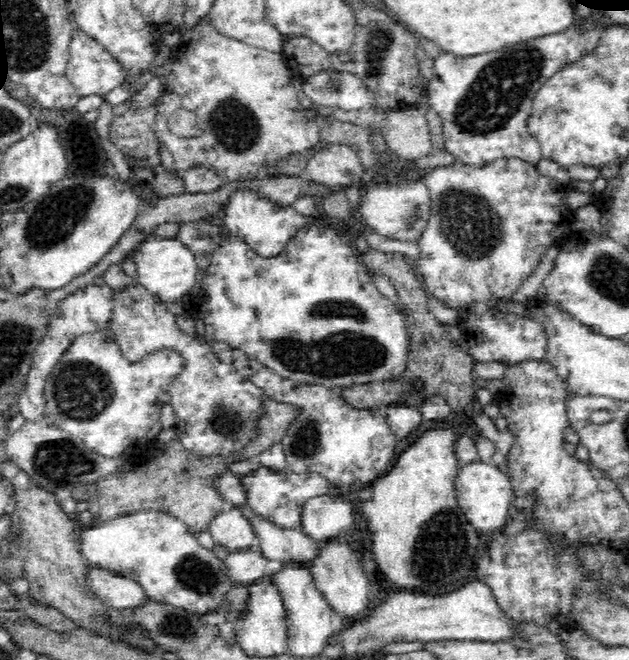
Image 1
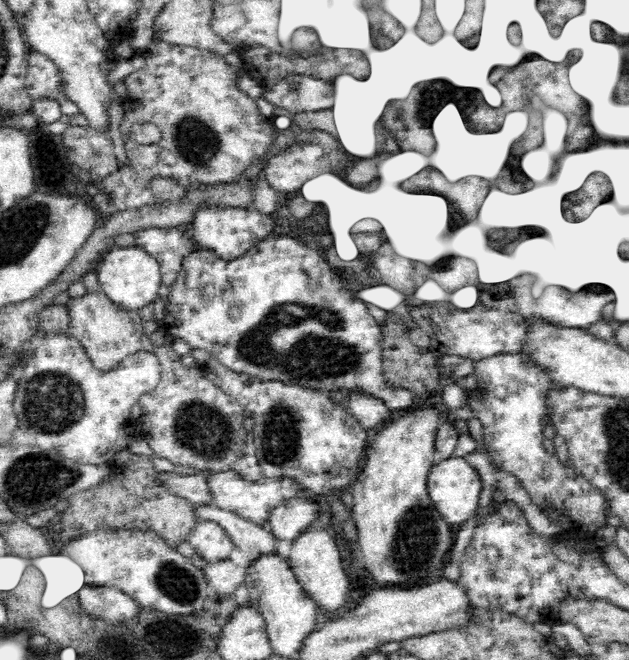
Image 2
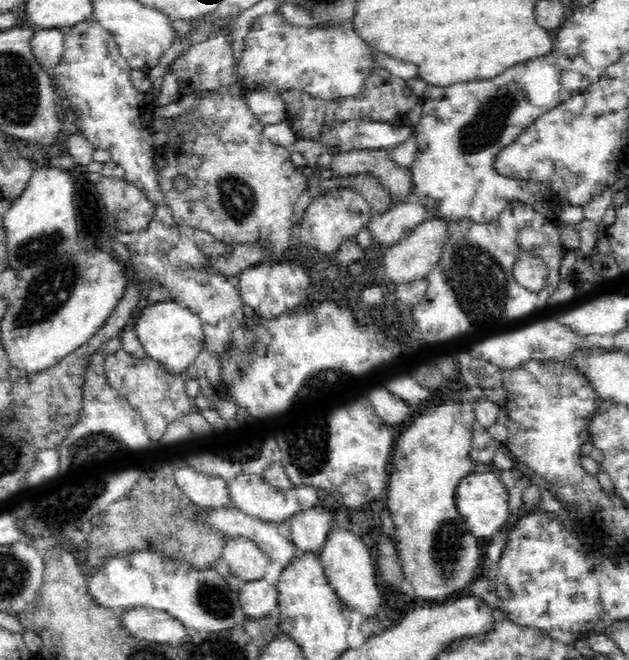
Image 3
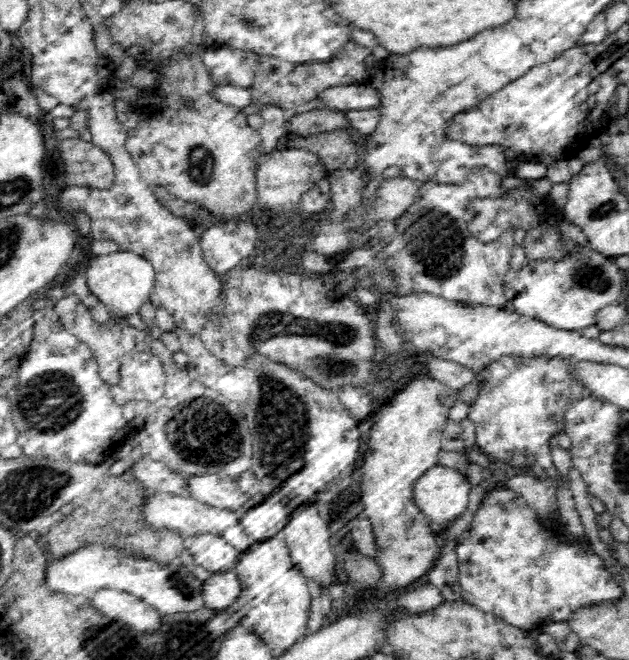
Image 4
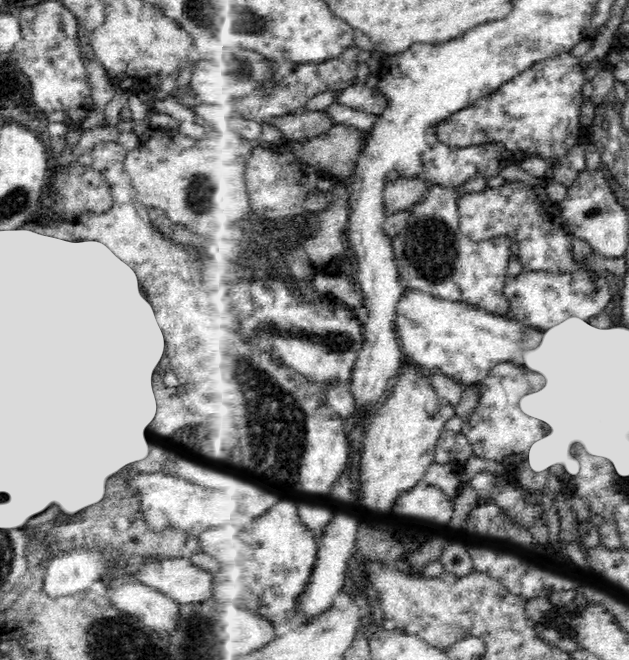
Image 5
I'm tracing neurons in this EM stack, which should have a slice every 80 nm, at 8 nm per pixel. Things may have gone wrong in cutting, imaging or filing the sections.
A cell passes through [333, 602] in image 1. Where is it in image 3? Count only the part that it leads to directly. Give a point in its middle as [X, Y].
[349, 566]

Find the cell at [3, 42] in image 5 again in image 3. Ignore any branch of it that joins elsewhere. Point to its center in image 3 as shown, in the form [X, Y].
[49, 45]

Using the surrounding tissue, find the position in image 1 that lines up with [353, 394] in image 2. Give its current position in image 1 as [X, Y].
[381, 396]

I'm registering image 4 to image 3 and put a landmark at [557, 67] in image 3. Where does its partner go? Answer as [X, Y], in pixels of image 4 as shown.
[524, 33]

